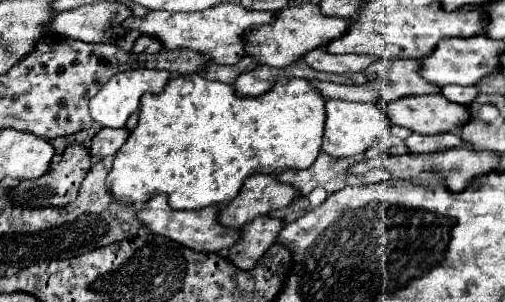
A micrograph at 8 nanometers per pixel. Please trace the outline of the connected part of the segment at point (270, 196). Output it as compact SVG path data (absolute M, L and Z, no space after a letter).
M252 174L244 180L238 196L220 210L218 220L222 226L240 230L256 216L288 206L294 198L298 198L298 192L288 184L276 182L274 174Z

